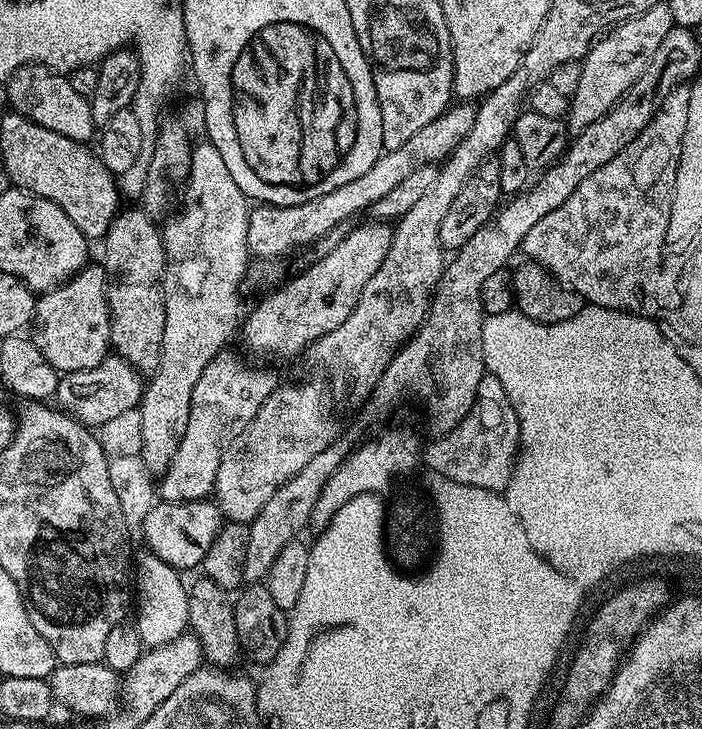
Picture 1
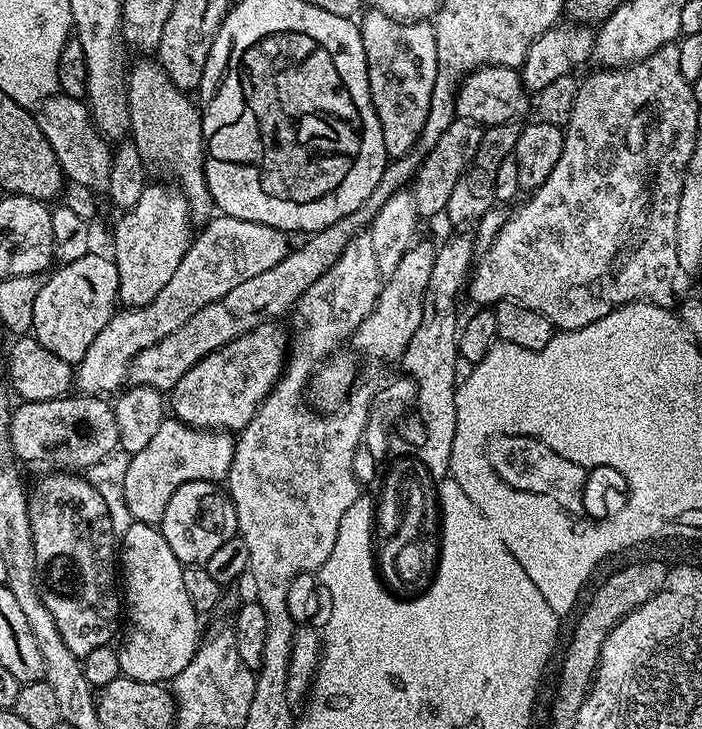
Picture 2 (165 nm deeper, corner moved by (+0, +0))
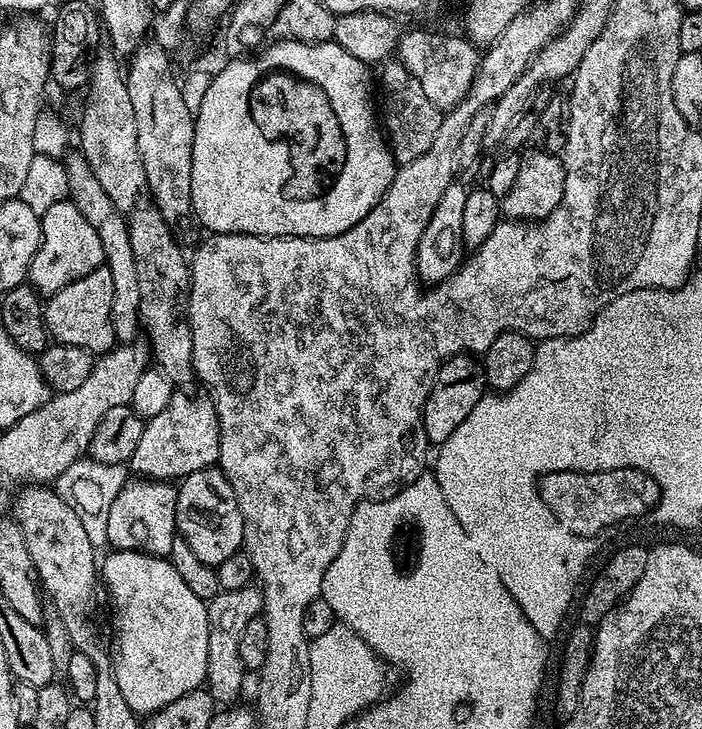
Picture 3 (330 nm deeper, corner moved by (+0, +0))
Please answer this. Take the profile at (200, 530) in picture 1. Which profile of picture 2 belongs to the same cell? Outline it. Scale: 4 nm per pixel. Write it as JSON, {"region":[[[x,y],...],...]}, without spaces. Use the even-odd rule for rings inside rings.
{"region":[[[191,480],[178,490],[174,490],[174,498],[162,514],[158,525],[160,532],[166,538],[170,550],[174,550],[174,558],[187,566],[189,564],[203,565],[232,536],[237,535],[236,511],[232,499],[219,483],[210,480]]]}

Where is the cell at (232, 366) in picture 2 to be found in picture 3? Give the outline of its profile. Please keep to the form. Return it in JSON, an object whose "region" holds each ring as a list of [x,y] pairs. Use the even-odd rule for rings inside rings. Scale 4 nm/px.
{"region":[[[173,391],[170,402],[156,416],[147,417],[142,438],[138,446],[134,446],[134,454],[130,461],[135,475],[149,480],[167,480],[169,482],[179,481],[181,478],[194,474],[203,468],[211,468],[220,459],[220,427],[216,411],[211,399],[207,395],[191,396],[191,391]]]}

